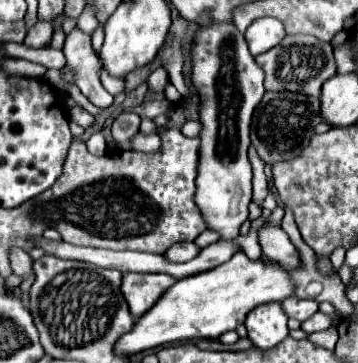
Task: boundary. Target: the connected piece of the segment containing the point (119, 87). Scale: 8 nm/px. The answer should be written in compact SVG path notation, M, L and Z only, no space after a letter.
M103 68L100 70L100 80L104 89L108 89L112 95L118 95L118 93L124 91L124 79L108 75L107 71Z

